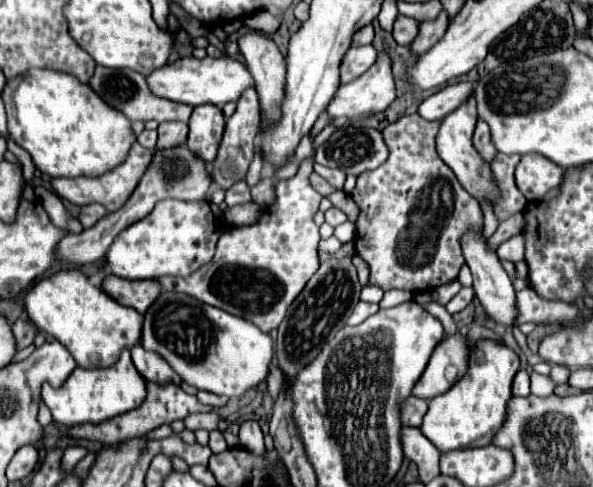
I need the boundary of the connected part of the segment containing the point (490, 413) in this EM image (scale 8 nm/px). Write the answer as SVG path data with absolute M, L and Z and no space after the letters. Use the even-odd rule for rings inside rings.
M478 340L470 350L466 376L462 376L446 394L428 402L428 412L420 428L422 434L440 452L488 446L506 418L506 402L512 396L510 386L518 368L520 360L514 350L496 340Z

